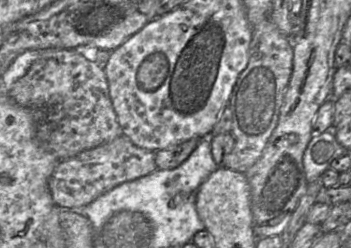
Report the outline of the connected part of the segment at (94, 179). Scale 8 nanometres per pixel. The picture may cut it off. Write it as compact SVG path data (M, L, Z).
M122 134L109 143L60 161L49 179L49 189L55 205L67 209L82 208L116 186L156 170L155 152L134 145Z

